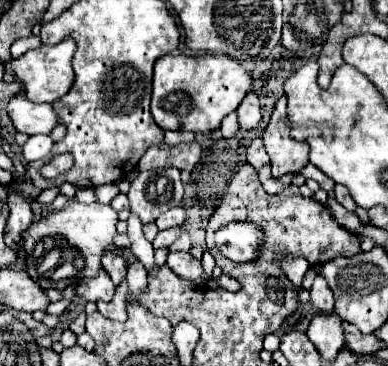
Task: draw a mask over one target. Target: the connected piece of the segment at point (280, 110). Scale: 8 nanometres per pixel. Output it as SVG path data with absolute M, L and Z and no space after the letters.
M281 96L269 120L269 126L263 132L263 144L271 158L273 178L285 174L297 174L309 164L307 142L291 140L289 122L287 122L287 98Z

